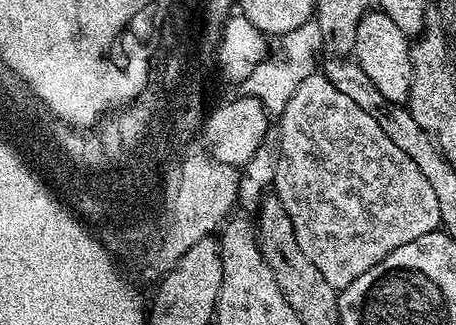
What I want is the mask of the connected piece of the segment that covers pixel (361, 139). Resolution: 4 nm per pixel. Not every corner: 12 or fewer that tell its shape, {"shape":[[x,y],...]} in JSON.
{"shape":[[323,73],[273,193],[336,292],[440,229],[421,168]]}

